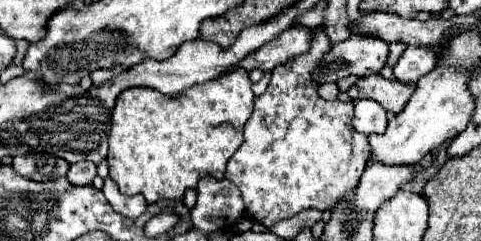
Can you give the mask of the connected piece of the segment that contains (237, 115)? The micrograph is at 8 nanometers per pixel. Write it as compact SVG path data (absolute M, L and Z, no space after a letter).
M235 69L203 85L183 91L179 97L165 97L155 89L127 89L117 97L109 131L109 171L123 195L143 195L147 205L161 199L183 199L187 189L195 189L199 179L213 175L223 179L225 165L243 143L243 127L253 113L253 91L249 73Z

